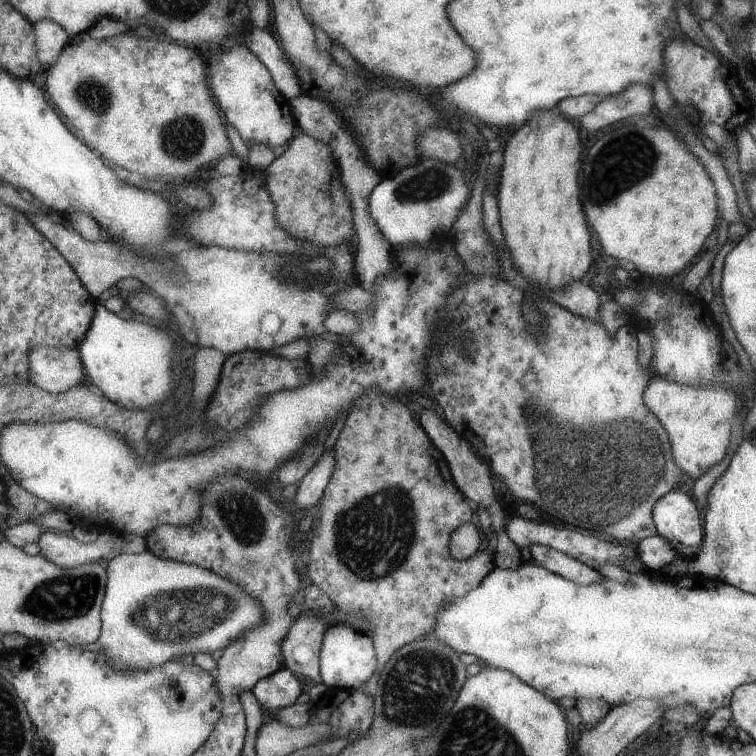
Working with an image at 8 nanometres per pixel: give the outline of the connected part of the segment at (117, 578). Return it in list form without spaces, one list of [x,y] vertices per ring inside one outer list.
[[[147,550],[119,554],[104,565],[106,590],[101,608],[102,626],[95,644],[98,652],[107,654],[107,658],[111,658],[111,662],[123,670],[151,670],[165,662],[178,660],[179,656],[197,652],[211,655],[249,632],[251,626],[263,621],[263,608],[259,600],[251,598],[243,587],[219,578],[218,574],[203,567],[159,558]]]

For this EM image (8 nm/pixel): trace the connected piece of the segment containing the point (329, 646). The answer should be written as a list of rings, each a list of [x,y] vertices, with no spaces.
[[[337,622],[325,629],[319,649],[318,673],[321,683],[330,689],[356,690],[373,677],[377,661],[368,634]]]

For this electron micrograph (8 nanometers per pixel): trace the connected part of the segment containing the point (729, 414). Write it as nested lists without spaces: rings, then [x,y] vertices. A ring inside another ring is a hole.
[[[653,376],[650,385],[643,393],[645,404],[654,412],[655,418],[666,428],[673,450],[674,462],[681,467],[683,474],[696,479],[719,462],[730,446],[731,420],[735,415],[736,392],[725,386],[687,386],[679,382],[667,382],[665,378]]]

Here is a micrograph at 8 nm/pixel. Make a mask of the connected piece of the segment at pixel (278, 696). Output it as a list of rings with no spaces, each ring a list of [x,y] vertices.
[[[283,665],[269,677],[259,680],[250,691],[262,709],[275,712],[277,708],[293,704],[293,700],[301,692],[301,688],[299,688],[297,678]]]

